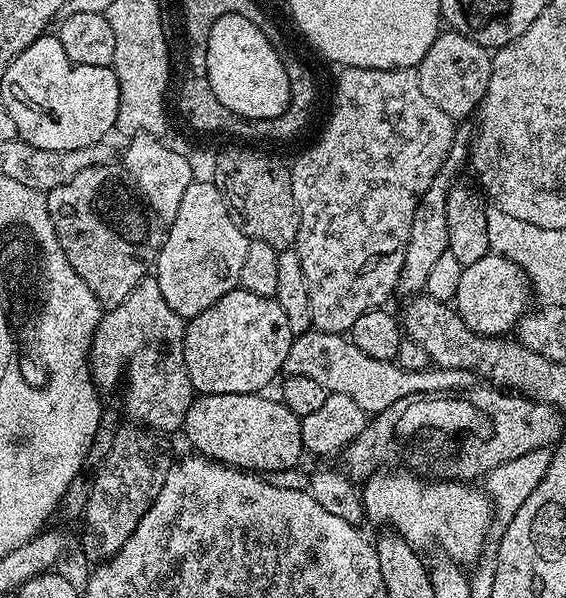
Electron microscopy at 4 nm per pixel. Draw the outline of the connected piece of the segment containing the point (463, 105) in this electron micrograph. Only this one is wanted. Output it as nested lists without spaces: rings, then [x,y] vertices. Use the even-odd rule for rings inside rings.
[[[453,30],[439,31],[438,37],[428,46],[428,54],[416,69],[420,78],[420,90],[431,102],[436,102],[444,114],[456,122],[462,122],[477,113],[492,74],[491,53],[482,44]]]

